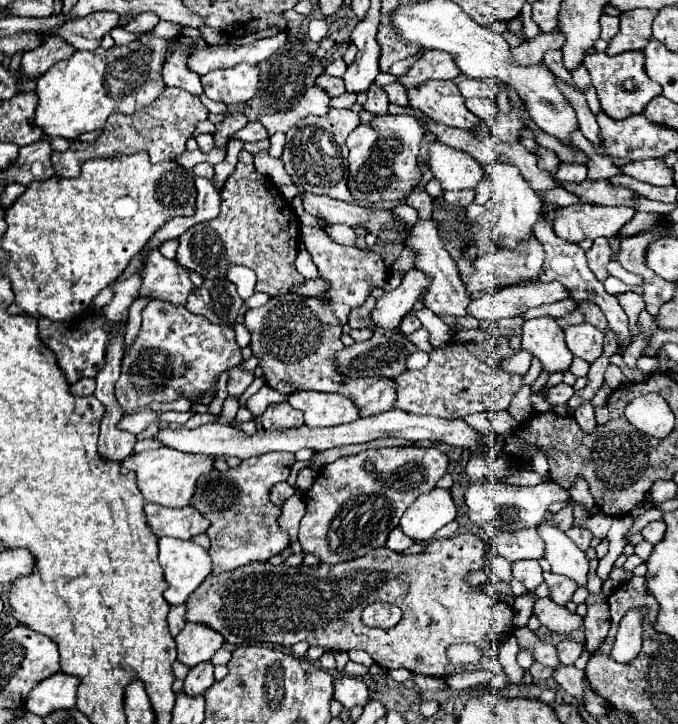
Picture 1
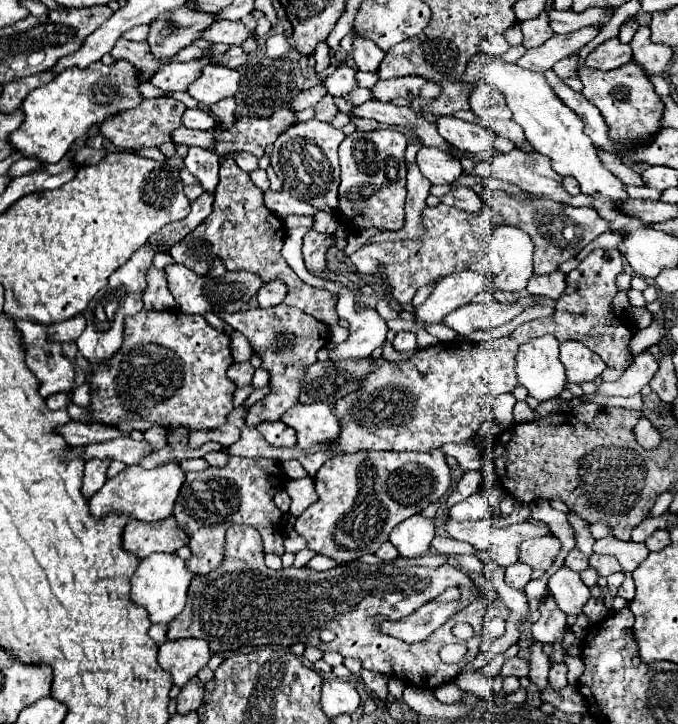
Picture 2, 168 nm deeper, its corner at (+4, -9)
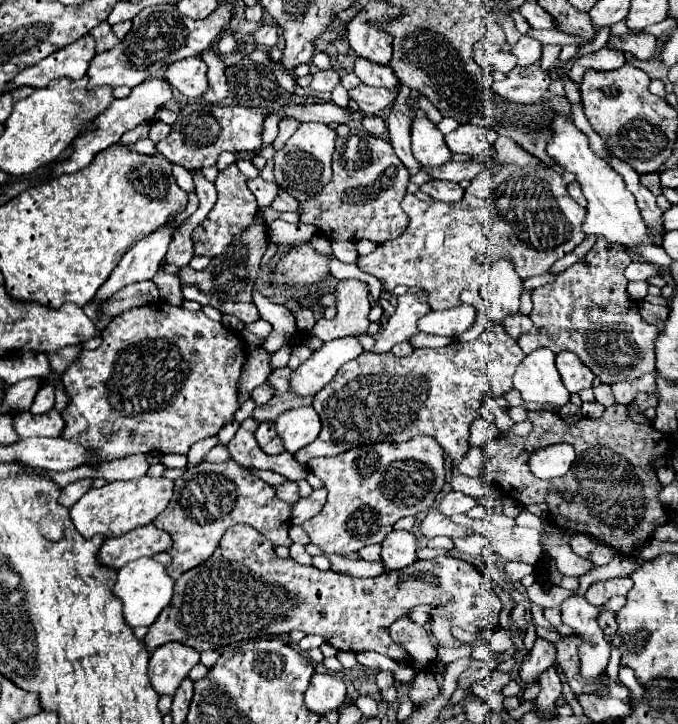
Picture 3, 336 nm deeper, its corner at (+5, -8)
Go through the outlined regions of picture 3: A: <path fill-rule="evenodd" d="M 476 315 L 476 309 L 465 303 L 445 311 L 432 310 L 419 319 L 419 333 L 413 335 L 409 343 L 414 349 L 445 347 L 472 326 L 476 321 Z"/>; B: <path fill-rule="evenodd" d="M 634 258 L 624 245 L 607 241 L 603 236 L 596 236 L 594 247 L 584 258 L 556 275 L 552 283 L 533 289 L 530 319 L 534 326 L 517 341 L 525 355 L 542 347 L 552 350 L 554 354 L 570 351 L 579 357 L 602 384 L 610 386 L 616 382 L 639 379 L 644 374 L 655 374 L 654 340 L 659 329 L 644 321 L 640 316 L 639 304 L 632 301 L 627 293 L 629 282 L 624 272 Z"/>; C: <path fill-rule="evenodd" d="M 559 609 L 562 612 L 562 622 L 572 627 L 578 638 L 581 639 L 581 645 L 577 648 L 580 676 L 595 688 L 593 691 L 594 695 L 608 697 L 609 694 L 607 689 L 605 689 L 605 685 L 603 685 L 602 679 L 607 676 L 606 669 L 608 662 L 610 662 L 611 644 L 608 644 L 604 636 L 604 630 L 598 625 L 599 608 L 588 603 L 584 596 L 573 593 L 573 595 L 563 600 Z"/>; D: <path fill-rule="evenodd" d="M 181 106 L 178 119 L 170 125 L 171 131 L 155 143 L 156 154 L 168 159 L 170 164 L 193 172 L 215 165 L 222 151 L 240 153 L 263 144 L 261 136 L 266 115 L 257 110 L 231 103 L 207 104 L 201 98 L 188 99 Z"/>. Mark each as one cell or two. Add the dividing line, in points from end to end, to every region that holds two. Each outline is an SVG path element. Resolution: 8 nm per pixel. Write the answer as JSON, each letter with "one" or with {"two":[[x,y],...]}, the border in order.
{"A":{"two":[[419,332],[421,330],[430,334],[440,334],[453,338]]},"B":"one","C":"one","D":"one"}

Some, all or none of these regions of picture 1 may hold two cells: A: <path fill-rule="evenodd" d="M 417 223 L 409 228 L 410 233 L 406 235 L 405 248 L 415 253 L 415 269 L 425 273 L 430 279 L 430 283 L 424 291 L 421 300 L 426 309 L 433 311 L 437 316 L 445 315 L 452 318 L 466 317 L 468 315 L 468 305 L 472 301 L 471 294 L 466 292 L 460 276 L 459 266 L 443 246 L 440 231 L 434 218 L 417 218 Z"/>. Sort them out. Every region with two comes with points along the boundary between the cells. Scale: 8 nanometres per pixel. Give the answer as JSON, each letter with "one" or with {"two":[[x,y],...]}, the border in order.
{"A":"one"}

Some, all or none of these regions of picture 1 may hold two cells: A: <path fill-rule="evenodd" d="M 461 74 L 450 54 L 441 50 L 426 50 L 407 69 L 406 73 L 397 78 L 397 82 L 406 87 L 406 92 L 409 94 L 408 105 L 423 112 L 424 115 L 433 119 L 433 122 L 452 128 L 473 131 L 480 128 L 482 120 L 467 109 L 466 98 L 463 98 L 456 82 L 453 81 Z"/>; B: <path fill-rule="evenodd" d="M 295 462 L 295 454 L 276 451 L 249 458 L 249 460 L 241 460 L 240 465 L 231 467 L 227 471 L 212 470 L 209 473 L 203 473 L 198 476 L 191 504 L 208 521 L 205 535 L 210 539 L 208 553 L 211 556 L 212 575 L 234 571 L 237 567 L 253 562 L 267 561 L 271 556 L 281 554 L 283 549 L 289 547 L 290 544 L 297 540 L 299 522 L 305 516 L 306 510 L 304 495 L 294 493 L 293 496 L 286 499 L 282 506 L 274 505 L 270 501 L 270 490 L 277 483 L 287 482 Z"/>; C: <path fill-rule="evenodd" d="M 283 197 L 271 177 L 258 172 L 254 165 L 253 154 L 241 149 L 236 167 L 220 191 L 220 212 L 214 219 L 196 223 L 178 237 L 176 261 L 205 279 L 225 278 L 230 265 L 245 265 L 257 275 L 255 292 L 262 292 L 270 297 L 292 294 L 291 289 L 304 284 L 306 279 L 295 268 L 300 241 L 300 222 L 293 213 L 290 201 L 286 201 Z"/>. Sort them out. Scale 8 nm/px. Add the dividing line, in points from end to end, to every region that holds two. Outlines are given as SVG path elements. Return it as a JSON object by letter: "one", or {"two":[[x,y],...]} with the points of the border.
{"A":{"two":[[452,80],[433,79],[416,87],[406,88]]},"B":{"two":[[282,506],[276,520],[278,526],[288,535],[290,543]]},"C":"one"}

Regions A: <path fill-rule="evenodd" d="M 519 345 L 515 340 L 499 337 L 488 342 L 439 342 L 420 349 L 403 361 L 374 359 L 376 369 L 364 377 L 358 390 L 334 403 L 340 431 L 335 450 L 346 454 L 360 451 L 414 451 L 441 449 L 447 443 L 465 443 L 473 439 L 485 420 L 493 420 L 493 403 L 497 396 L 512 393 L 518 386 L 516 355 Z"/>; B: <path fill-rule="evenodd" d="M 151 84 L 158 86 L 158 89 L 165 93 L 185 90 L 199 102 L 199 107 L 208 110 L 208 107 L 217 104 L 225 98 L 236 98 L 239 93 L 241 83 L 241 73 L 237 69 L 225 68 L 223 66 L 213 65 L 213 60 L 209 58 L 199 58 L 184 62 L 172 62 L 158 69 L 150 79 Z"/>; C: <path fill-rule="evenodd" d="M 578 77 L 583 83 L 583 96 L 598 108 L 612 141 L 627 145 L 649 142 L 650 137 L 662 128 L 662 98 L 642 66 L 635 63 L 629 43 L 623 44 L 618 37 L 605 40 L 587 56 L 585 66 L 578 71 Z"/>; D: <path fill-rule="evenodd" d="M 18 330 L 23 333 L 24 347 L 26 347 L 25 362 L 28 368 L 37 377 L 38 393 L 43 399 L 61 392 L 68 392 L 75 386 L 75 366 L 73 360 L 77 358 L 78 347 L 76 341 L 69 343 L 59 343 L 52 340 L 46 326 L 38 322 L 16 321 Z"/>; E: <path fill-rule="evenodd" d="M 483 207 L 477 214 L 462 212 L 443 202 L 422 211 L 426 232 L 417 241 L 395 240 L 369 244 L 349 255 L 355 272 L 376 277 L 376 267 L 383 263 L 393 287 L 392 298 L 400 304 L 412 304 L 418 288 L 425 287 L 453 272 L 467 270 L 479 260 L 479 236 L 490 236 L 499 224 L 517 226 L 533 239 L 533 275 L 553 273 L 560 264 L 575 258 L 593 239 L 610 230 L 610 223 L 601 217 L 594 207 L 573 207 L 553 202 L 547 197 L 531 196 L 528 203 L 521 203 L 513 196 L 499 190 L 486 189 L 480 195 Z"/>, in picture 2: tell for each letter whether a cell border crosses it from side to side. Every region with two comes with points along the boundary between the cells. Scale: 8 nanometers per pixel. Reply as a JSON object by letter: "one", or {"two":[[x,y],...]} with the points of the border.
{"A":"one","B":{"two":[[212,65],[207,65],[187,86],[187,90]]},"C":{"two":[[633,61],[631,60],[608,70],[585,65]]},"D":"one","E":"one"}

